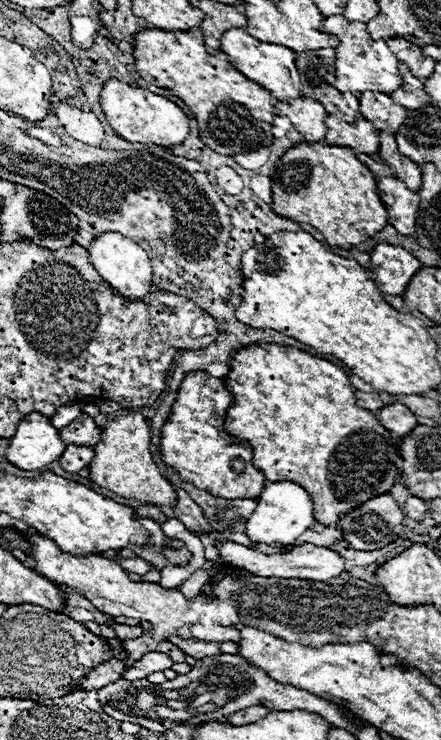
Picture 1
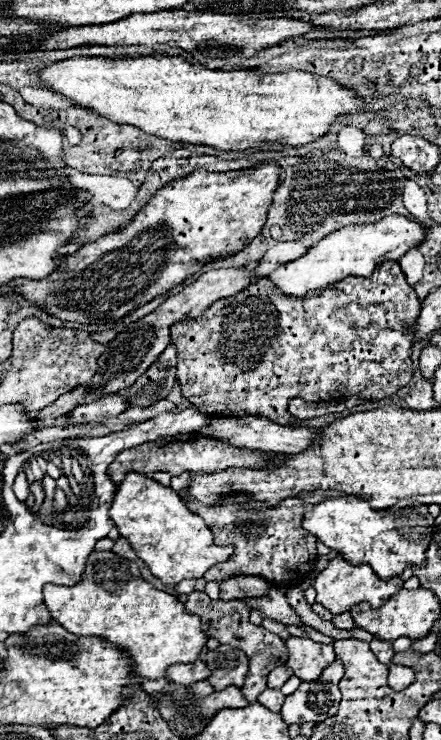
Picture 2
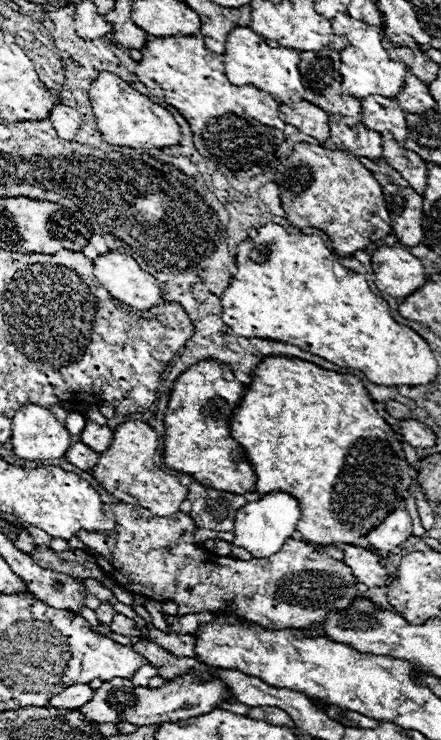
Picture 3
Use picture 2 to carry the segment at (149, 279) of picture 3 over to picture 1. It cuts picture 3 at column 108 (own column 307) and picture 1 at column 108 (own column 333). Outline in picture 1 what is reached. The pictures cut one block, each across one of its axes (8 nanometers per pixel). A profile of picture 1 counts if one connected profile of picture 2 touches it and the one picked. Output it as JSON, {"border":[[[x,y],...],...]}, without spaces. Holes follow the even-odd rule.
{"border":[[[104,232],[100,234],[92,246],[88,248],[88,256],[92,266],[98,270],[98,274],[118,292],[122,292],[122,296],[126,296],[128,300],[142,300],[152,286],[152,266],[150,266],[150,258],[148,254],[130,238],[118,234],[118,232]]]}

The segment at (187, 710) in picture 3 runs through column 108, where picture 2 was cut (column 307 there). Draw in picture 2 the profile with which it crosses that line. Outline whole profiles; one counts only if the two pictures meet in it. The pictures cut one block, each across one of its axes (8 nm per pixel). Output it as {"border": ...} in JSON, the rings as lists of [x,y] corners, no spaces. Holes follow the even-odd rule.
{"border":[[[320,680],[302,682],[300,688],[286,696],[282,706],[282,718],[286,724],[322,722],[338,712],[340,688],[336,684],[320,684]]]}

